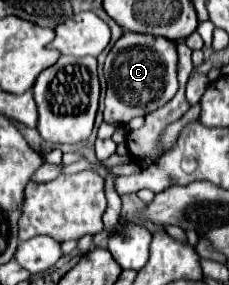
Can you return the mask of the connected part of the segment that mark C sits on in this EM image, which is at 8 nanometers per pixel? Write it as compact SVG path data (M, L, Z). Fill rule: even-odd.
M124 32L106 56L106 108L104 122L112 126L126 126L136 116L146 116L164 106L178 90L176 80L176 44L162 36Z

